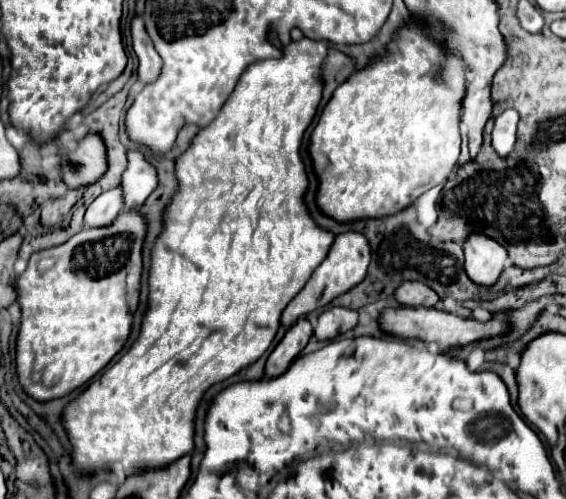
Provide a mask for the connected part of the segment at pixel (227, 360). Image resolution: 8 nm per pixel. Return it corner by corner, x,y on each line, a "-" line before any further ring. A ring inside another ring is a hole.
303,36
301,40
291,40
291,44
287,44
281,50
281,58
257,60
257,62
249,64
247,70
237,80
237,84
235,84
233,92
229,94
227,102
221,106
217,118
209,126
199,130
197,136
191,140
189,148
175,160
177,190
175,190
171,202
163,210
161,234
157,236
157,240
153,244
153,250
151,250
151,266
149,266
149,278
147,278
149,296
147,296
147,310
143,312
143,320
141,320
141,332
139,332
137,340
131,344
131,348
117,360
117,364
107,368
101,374
99,382
91,382
75,400
71,400
65,406
65,410
61,414
63,430
65,430
65,434
67,434
69,442
71,442
71,464
75,466
75,470
81,476
91,476
91,474
95,474
97,470
101,470
105,466
113,466
115,462
123,464
123,470
125,470
127,476
135,476
137,472
141,472
141,468
145,468
145,470
147,468
149,470
163,468
163,466
169,466
175,460
183,458
185,454
189,454
193,450
195,408
197,408
203,392
211,384
221,382
221,380
233,376
237,370
253,364
269,348
271,340
277,334
279,322
283,322
283,326
291,326
299,316
305,316
311,310
315,310
315,308
327,306
333,298
337,298
339,294
347,292
349,288
353,288
355,284
359,284
365,278
369,262
371,262
371,246
369,246
369,240
365,238
365,234
357,232
357,230
349,230
349,232
343,232
343,234
339,234
335,238
333,232
321,230
321,226
309,214
309,208
305,204
305,194
309,190
309,178
307,178
307,172
305,172
303,156
301,156
301,142
303,142
305,128
311,124
313,116
317,112
317,106
321,102
321,92
323,92
321,68
323,68
325,56
327,56
325,40
311,40
311,38

